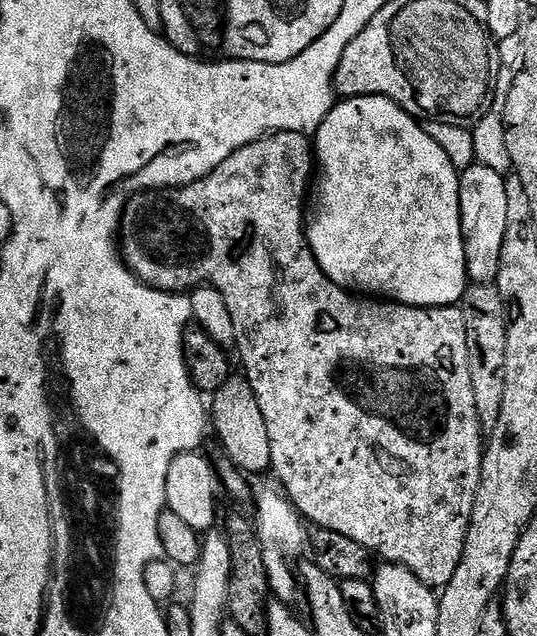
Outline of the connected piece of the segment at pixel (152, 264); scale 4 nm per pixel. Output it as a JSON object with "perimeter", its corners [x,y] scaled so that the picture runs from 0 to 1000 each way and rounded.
{"perimeter":[[[512,208],[486,219],[438,236],[430,248],[417,252],[399,270],[385,274],[376,283],[365,283],[354,289],[345,289],[339,296],[311,296],[298,305],[285,299],[272,299],[246,310],[244,319],[235,325],[222,360],[222,395],[225,407],[233,417],[248,426],[255,439],[264,440],[274,450],[281,450],[298,459],[328,459],[331,462],[350,461],[361,453],[387,450],[408,456],[415,462],[415,475],[423,475],[423,487],[430,492],[430,506],[438,506],[438,553],[449,558],[449,572],[453,590],[458,597],[467,601],[467,613],[475,613],[475,626],[482,626],[482,645],[490,645],[490,664],[497,664],[497,689],[505,689],[505,726],[501,728],[507,747],[516,747],[514,759],[521,763],[533,780],[538,781],[538,791],[553,800],[555,807],[577,825],[592,832],[603,832],[607,836],[624,835],[626,840],[639,840],[644,846],[654,846],[670,858],[682,862],[689,871],[704,868],[711,882],[728,887],[749,887],[752,893],[762,893],[780,915],[788,915],[808,928],[827,925],[832,915],[840,915],[840,903],[847,903],[847,890],[855,890],[855,877],[862,871],[862,858],[870,846],[873,832],[873,816],[877,802],[885,796],[885,777],[892,764],[896,750],[896,720],[899,715],[899,675],[892,664],[892,651],[885,645],[885,618],[877,615],[877,582],[870,582],[870,513],[862,513],[862,494],[857,483],[838,481],[832,484],[764,484],[760,478],[743,478],[737,475],[711,475],[702,469],[667,469],[659,461],[644,459],[594,418],[594,412],[583,403],[575,390],[575,379],[568,376],[568,336],[572,332],[572,303],[579,296],[579,278],[587,270],[587,233],[579,225],[577,215],[566,208]]]}

